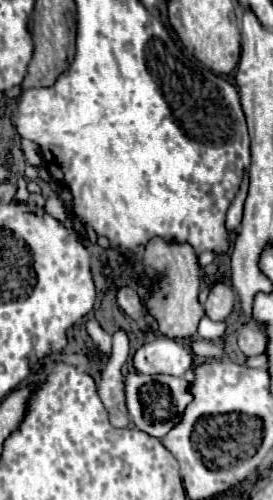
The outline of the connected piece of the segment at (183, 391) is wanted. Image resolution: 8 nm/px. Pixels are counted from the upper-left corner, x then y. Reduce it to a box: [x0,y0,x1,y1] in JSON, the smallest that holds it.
[126,372,192,440]

